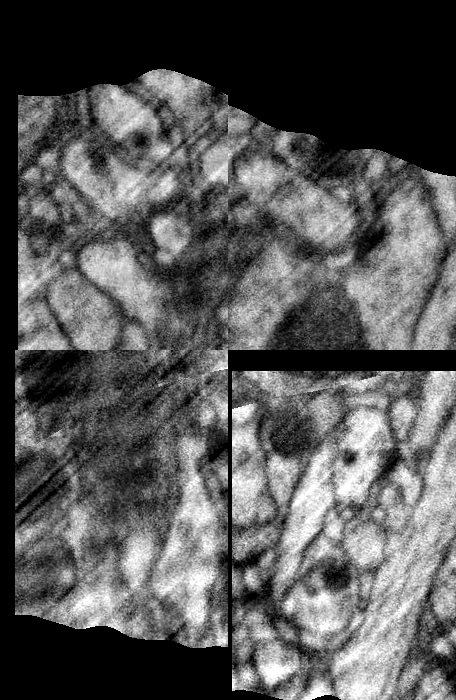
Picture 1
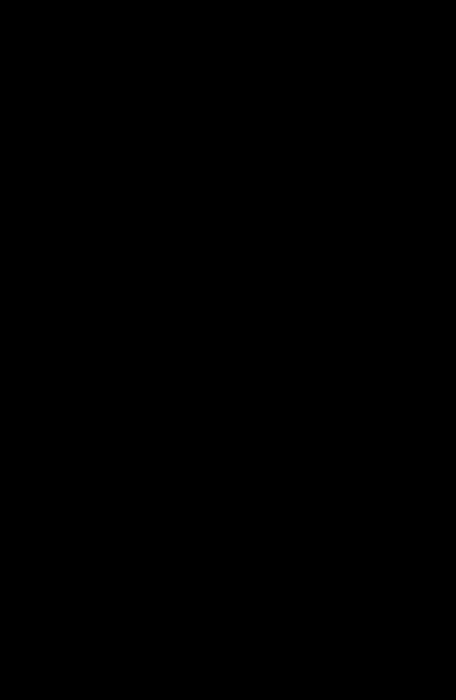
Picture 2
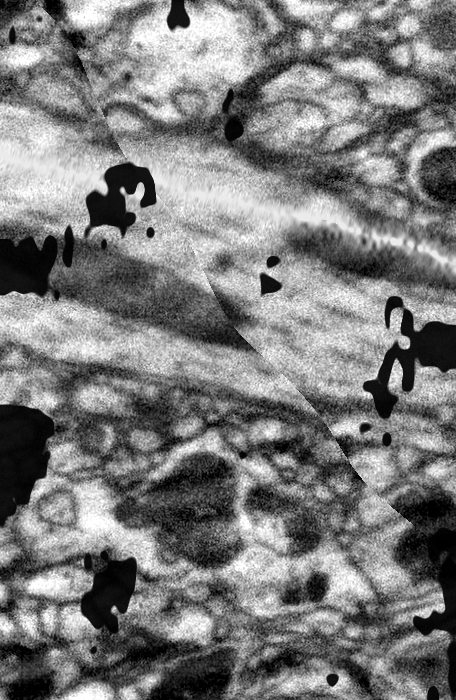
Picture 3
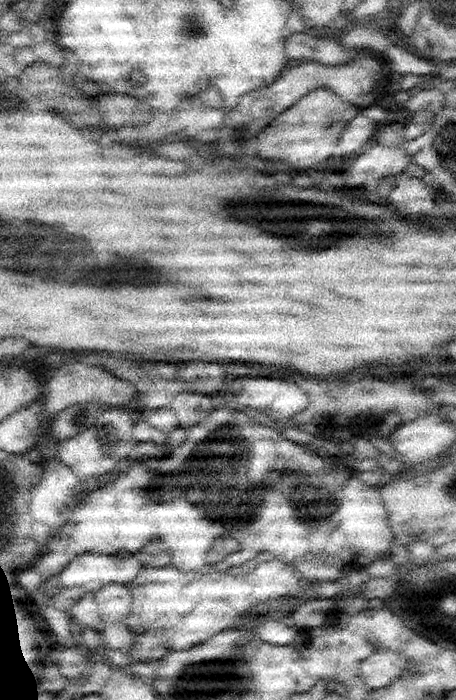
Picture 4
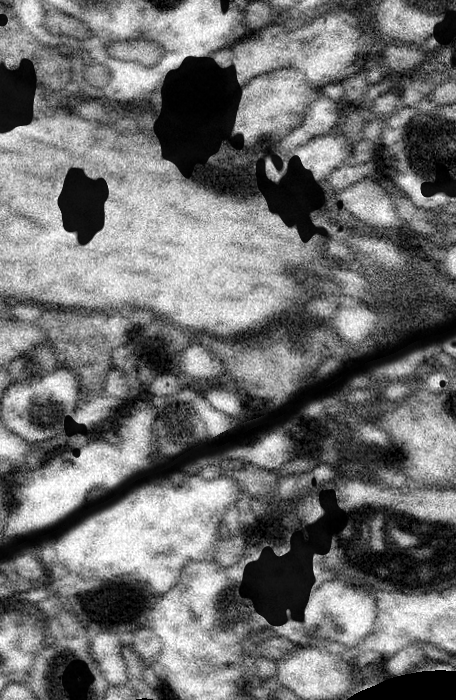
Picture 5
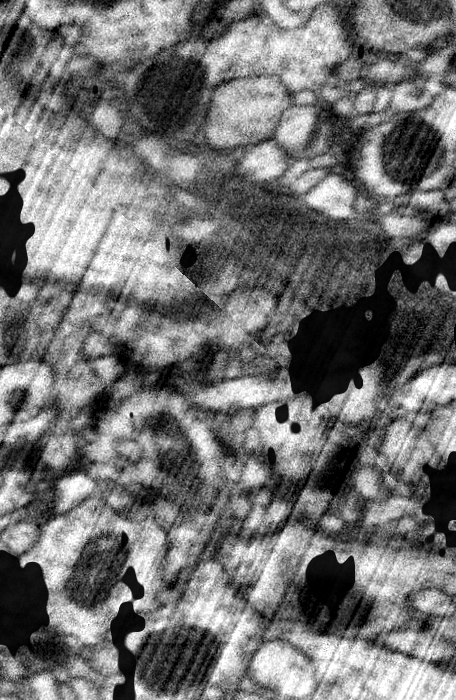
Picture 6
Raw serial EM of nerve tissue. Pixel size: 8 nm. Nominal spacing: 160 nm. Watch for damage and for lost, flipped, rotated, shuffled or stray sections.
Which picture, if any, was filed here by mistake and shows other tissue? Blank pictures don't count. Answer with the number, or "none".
none

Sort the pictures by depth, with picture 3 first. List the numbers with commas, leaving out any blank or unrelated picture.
3, 4, 5, 6, 1

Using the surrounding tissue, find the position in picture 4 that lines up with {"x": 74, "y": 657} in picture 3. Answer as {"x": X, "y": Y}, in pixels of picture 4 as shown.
{"x": 117, "y": 645}

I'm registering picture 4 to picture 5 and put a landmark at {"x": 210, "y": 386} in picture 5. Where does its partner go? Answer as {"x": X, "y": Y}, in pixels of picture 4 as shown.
{"x": 258, "y": 409}

